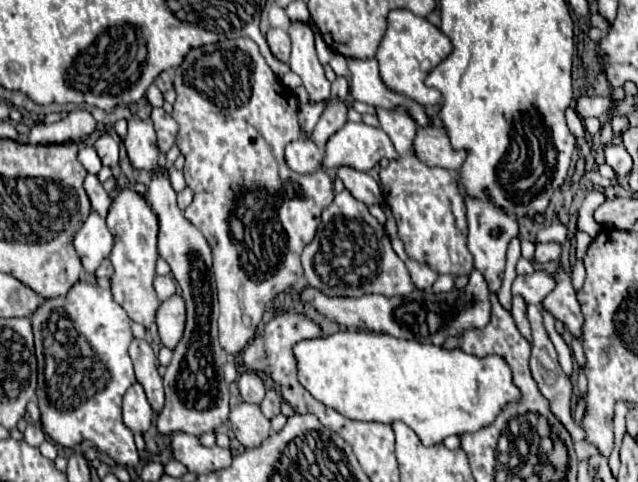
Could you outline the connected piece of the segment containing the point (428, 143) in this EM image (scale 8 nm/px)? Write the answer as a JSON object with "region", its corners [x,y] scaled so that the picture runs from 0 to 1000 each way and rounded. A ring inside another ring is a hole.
{"region":[[[654,261],[654,282],[647,290],[650,324],[669,344],[688,344],[701,353],[719,353],[729,332],[729,315],[707,311],[697,266]]]}

